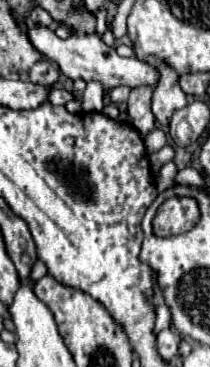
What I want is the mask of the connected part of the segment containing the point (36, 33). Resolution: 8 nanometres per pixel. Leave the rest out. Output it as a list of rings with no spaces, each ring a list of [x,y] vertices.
[[[18,20],[16,24],[22,28],[22,34],[30,40],[30,44],[44,54],[48,60],[56,62],[60,66],[60,72],[72,80],[82,78],[86,82],[90,80],[98,80],[102,82],[104,88],[114,88],[114,86],[130,86],[136,88],[140,84],[150,84],[156,86],[158,84],[158,72],[146,64],[140,62],[138,58],[120,58],[116,54],[114,48],[106,46],[98,34],[92,36],[70,36],[68,40],[60,40],[48,26],[40,26],[40,24],[26,24],[26,20]]]

